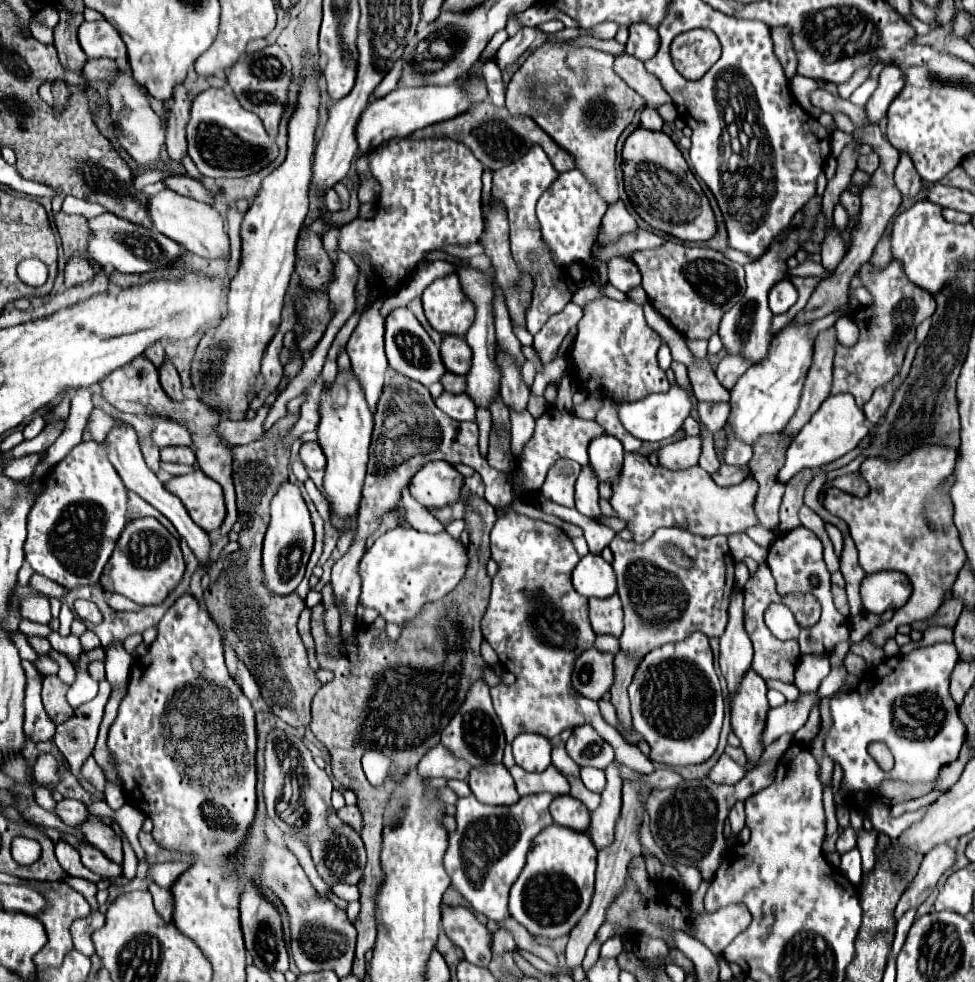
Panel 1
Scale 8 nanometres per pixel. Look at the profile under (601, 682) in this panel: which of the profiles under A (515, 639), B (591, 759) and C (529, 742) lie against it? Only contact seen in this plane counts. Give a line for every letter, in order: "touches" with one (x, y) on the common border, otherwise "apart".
A: touches (571, 675)
B: apart
C: apart

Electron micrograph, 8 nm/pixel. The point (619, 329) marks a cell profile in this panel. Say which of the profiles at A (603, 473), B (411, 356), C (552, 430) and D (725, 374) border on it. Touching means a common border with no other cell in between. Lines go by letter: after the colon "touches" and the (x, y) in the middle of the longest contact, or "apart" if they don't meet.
A: touches (617, 439)
B: apart
C: touches (601, 425)
D: apart

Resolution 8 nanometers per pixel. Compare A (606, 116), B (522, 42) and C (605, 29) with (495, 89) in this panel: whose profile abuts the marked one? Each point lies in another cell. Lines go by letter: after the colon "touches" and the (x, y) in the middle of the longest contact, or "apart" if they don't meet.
A: touches (506, 95)
B: touches (497, 65)
C: apart

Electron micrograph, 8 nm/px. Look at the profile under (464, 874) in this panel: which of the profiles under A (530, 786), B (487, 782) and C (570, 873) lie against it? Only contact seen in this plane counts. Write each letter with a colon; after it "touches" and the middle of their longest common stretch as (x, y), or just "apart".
A: touches (531, 793)
B: touches (494, 805)
C: touches (523, 867)

